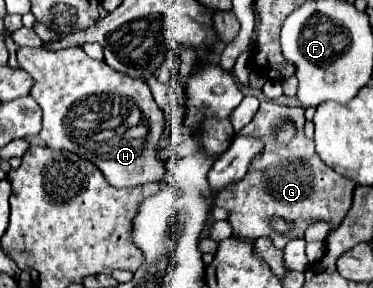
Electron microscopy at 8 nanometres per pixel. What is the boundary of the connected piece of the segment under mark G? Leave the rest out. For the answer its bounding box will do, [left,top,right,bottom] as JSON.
[216,102,354,248]

